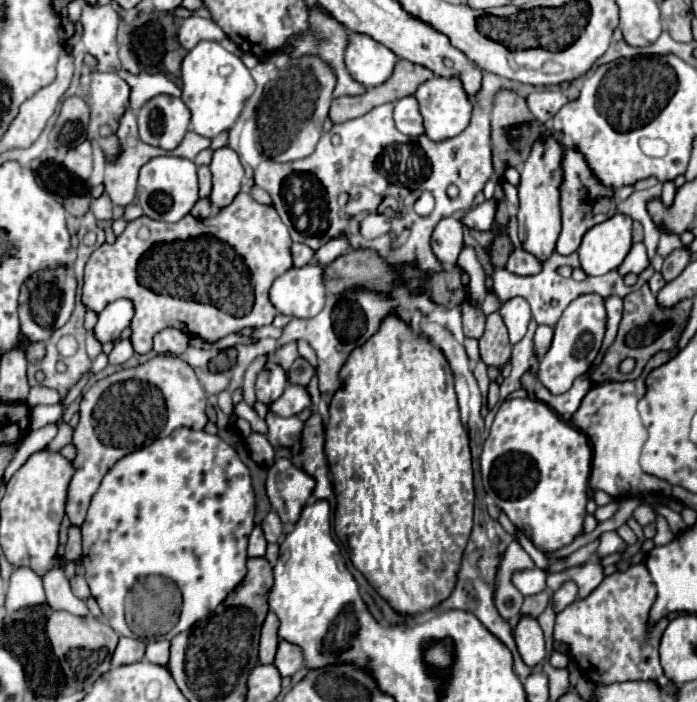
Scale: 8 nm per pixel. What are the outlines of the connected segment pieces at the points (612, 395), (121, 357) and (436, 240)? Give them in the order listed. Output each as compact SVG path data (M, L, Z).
M657 352L647 366L643 368L643 376L637 380L627 380L627 382L607 382L607 384L597 384L593 386L587 396L583 398L583 404L579 406L579 412L571 416L571 424L579 428L589 440L593 448L593 460L591 460L591 476L589 476L589 486L593 490L603 490L615 500L623 498L637 498L639 494L663 494L671 496L673 486L667 484L661 478L649 476L641 470L639 466L639 454L641 448L647 440L647 428L643 428L641 416L637 412L637 402L645 394L645 378L647 374L665 364L671 358L669 352Z
M125 338L125 340L121 340L119 344L115 344L113 352L109 354L109 364L111 364L111 366L119 366L119 364L127 362L133 354L135 354L135 352L133 352L133 346L131 346L131 342Z
M447 216L439 220L431 234L431 250L435 252L437 260L449 268L457 262L457 256L463 248L463 226L455 216Z

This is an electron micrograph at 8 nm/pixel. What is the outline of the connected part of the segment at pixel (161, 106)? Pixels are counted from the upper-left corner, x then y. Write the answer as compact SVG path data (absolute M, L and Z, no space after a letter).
M155 96L137 112L139 138L145 144L173 150L181 144L189 118L191 112L181 98Z

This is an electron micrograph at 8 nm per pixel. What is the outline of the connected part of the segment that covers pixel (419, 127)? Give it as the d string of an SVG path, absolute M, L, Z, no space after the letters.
M407 96L395 102L393 118L395 118L395 126L399 132L407 136L423 134L423 116L419 112L419 102L413 96Z

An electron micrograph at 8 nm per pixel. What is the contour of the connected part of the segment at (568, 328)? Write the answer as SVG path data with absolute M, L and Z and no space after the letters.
M583 294L579 298L575 298L561 314L557 326L555 326L555 336L553 336L553 344L549 348L549 352L541 358L539 364L539 380L541 384L551 392L551 394L563 394L571 388L573 380L579 378L581 374L585 374L599 348L603 342L603 334L605 334L605 326L607 326L607 310L605 310L605 298L599 294Z

